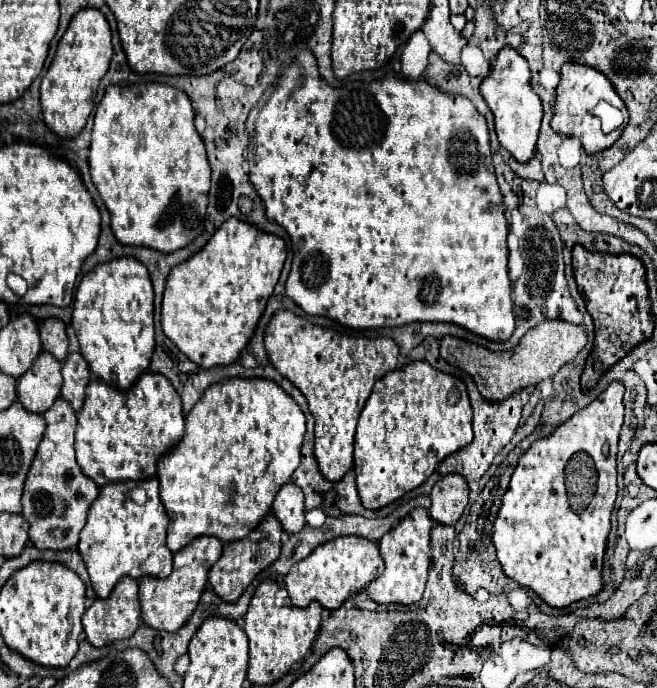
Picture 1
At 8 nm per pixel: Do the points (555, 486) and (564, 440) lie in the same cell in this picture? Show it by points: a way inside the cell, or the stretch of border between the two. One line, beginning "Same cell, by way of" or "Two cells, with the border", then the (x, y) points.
Same cell, by way of (556, 485), (553, 465)

